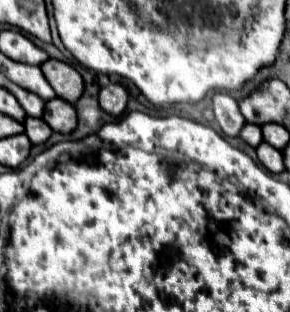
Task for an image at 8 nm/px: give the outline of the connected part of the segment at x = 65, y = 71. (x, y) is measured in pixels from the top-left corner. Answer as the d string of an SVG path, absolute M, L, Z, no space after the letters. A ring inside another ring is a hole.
M49 58L49 60L41 66L41 70L43 70L43 74L47 76L49 84L53 86L53 90L57 92L59 98L63 98L63 100L67 100L67 102L71 102L71 104L75 104L75 102L81 98L85 84L83 84L81 74L79 74L73 66L65 64L65 62L61 62L61 60Z

